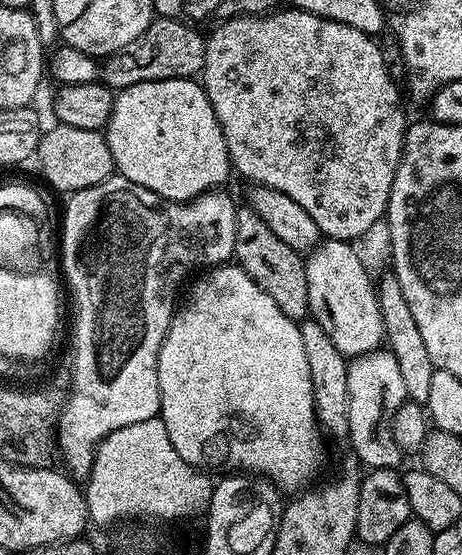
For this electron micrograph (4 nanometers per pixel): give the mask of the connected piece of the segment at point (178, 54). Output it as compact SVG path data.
M155 18L132 42L121 52L105 57L104 80L111 89L121 90L136 82L152 82L153 80L185 80L194 78L202 71L206 62L207 37L197 32L185 20L167 20Z

